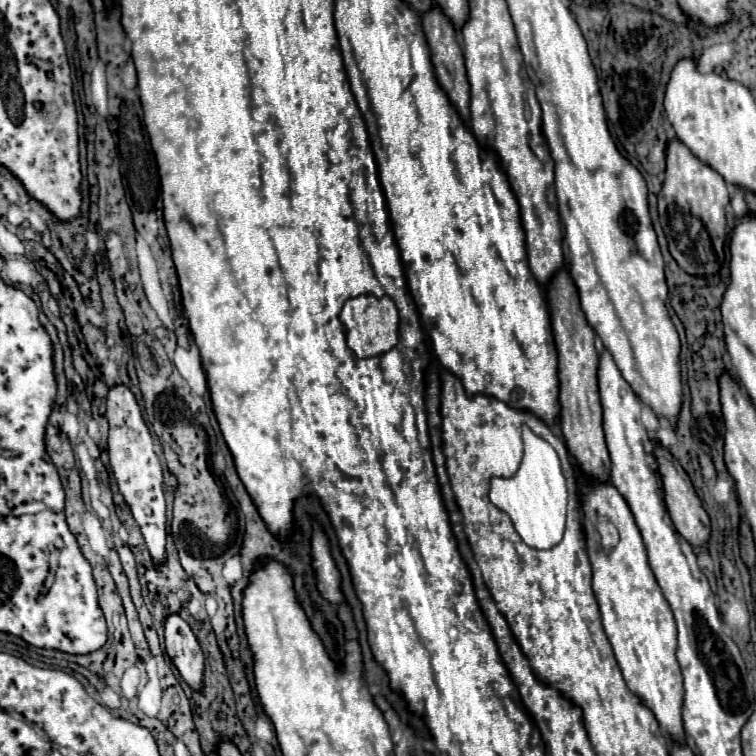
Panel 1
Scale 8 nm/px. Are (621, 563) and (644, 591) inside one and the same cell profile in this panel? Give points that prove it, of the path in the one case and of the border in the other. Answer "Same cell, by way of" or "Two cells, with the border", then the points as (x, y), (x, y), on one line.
Same cell, by way of (628, 599)

